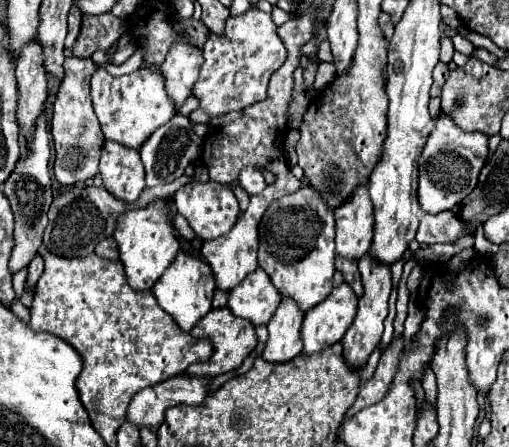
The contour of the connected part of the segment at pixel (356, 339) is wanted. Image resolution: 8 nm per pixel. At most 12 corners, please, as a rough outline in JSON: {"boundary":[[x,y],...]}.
{"boundary":[[362,255],[364,295],[346,331],[344,359],[366,363],[382,337],[390,265]]}

